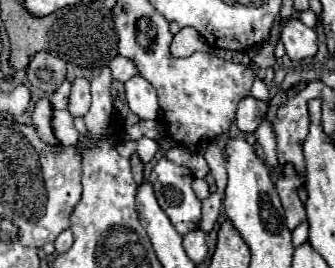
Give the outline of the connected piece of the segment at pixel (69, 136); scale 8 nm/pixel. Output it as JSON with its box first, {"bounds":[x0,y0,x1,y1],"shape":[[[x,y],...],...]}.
{"bounds":[52,111,80,145],"shape":[[[52,111],[52,131],[62,145],[76,145],[80,133],[74,129],[72,115],[68,111]]]}

